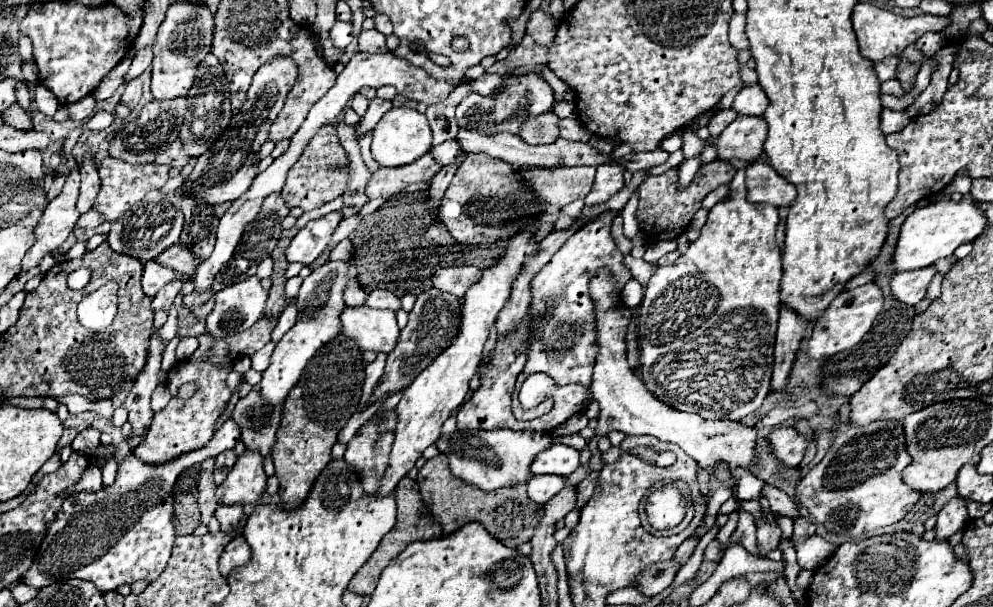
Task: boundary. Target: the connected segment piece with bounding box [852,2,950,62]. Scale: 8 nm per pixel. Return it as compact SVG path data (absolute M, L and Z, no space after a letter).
M858 2L852 12L852 24L854 24L854 32L858 36L860 52L866 58L870 58L872 62L880 62L886 56L900 56L908 44L916 42L926 32L942 32L950 24L950 18L948 16L934 16L934 14L920 14L914 18L902 18L902 16L896 16L890 10L882 10L874 4Z

